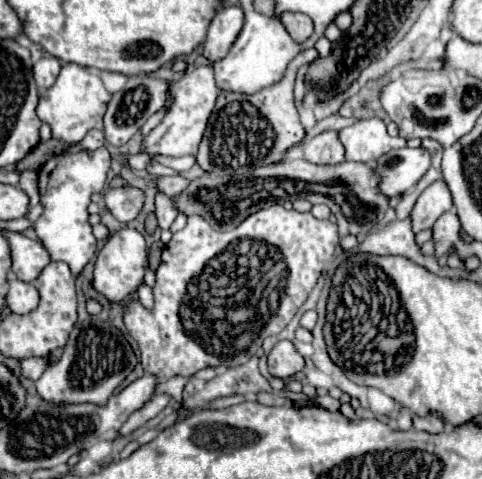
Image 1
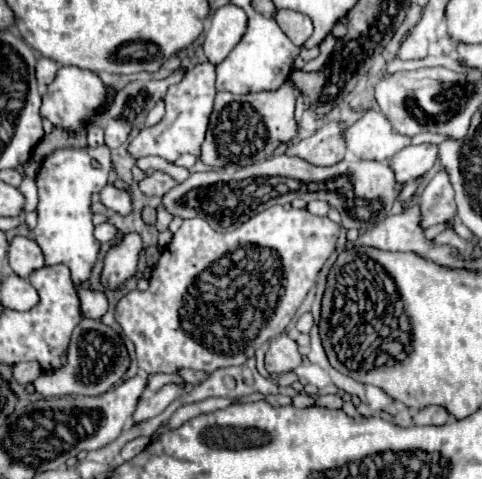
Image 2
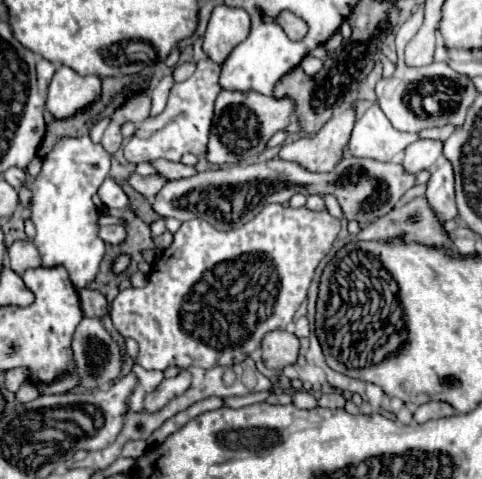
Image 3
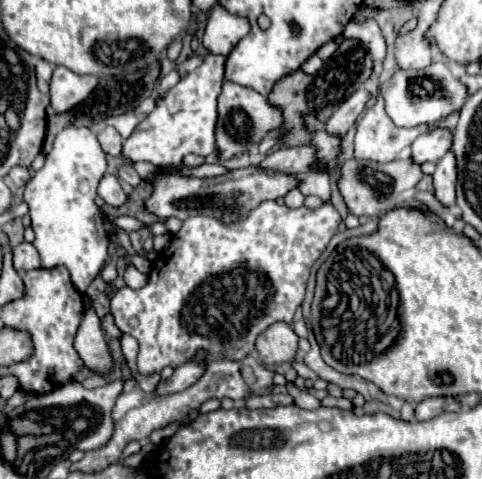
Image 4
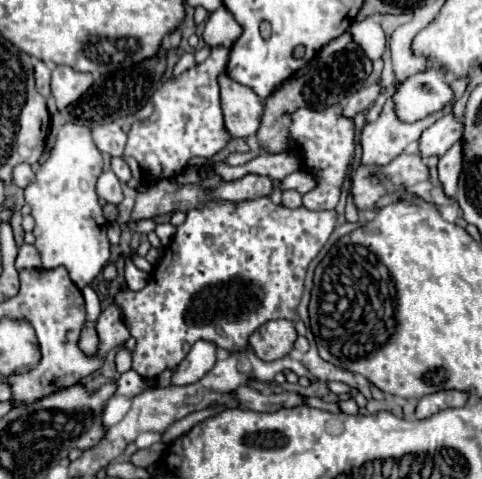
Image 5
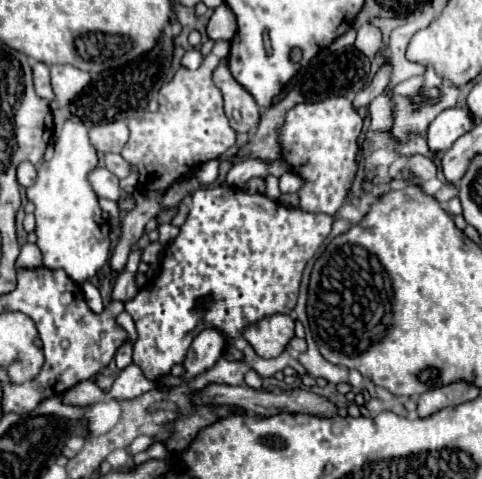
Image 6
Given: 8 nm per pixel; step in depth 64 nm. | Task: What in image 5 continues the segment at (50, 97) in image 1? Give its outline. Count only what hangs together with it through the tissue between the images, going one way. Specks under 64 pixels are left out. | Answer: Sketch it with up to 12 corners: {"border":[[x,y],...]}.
{"border":[[70,66],[52,70],[52,96],[58,110],[80,100],[92,74]]}

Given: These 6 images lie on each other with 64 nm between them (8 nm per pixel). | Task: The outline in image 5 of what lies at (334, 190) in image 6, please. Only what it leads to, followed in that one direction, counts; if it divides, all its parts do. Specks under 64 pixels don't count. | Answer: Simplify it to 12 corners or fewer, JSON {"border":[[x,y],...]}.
{"border":[[336,106],[300,108],[290,128],[317,186],[308,210],[333,210],[354,152]]}

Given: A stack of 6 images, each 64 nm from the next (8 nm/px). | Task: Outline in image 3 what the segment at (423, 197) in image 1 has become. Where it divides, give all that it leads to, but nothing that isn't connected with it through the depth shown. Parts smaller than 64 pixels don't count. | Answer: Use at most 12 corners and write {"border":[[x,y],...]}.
{"border":[[440,160],[426,200],[440,222],[456,218],[454,174]]}

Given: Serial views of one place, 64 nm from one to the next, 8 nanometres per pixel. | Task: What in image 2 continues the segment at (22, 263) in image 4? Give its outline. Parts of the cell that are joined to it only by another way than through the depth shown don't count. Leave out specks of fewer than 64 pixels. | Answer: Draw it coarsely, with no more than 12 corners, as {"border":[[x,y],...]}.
{"border":[[16,236],[8,262],[20,278],[44,266],[34,240]]}

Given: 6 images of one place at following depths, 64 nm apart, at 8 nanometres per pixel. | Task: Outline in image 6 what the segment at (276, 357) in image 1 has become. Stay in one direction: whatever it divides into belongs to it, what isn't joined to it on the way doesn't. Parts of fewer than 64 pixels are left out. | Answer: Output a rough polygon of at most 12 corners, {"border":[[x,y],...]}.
{"border":[[284,314],[246,328],[258,356],[276,358],[294,338]]}

